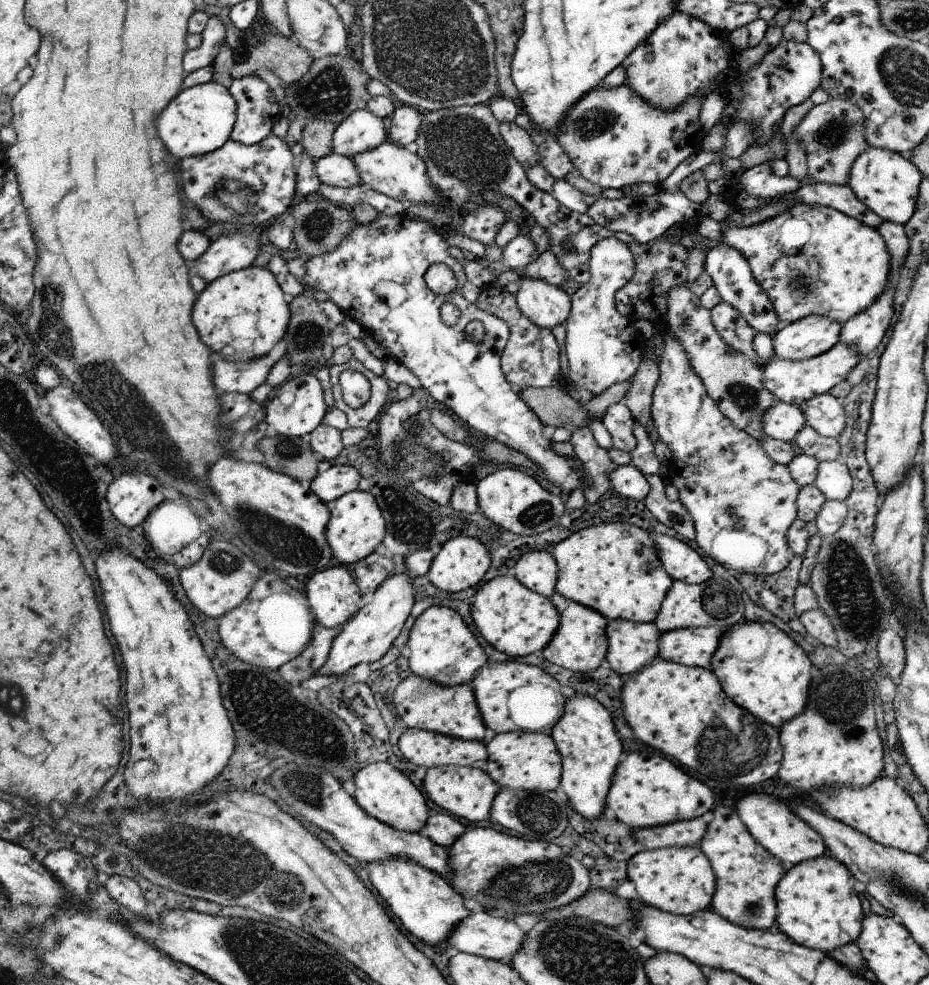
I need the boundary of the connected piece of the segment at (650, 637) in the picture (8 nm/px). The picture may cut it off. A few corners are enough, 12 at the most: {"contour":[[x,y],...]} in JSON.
{"contour":[[606,623],[604,660],[621,677],[659,654],[654,623]]}

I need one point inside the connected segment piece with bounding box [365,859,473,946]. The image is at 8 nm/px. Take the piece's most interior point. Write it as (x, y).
(429, 907)

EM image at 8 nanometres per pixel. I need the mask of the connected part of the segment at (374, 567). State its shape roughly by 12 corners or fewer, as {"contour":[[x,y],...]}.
{"contour":[[373,553],[350,568],[366,601],[394,572],[391,557]]}

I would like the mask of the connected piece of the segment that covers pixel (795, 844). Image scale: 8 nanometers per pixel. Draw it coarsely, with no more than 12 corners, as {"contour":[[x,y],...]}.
{"contour":[[766,792],[738,800],[748,832],[786,867],[827,854],[822,836]]}

